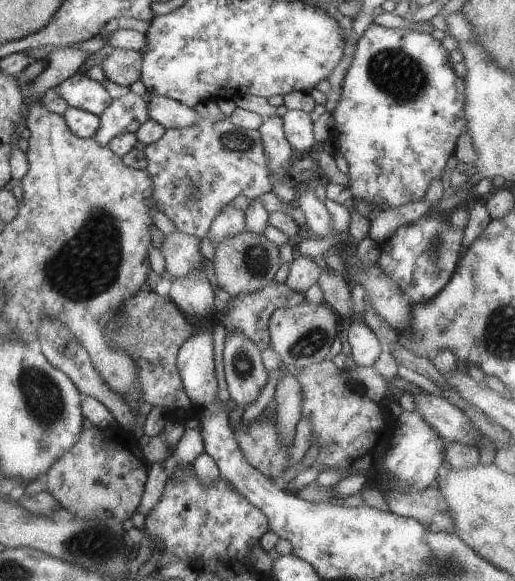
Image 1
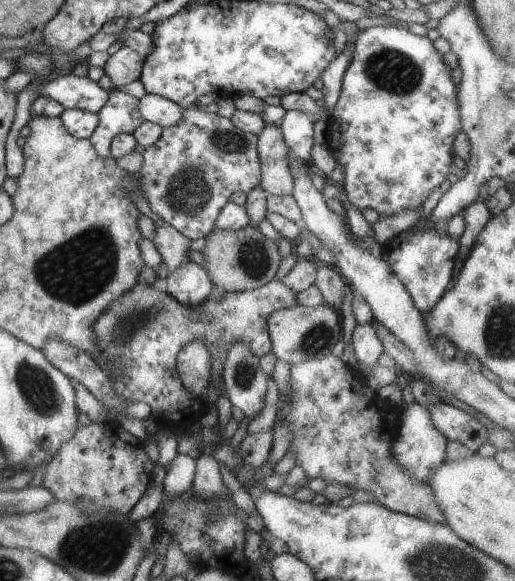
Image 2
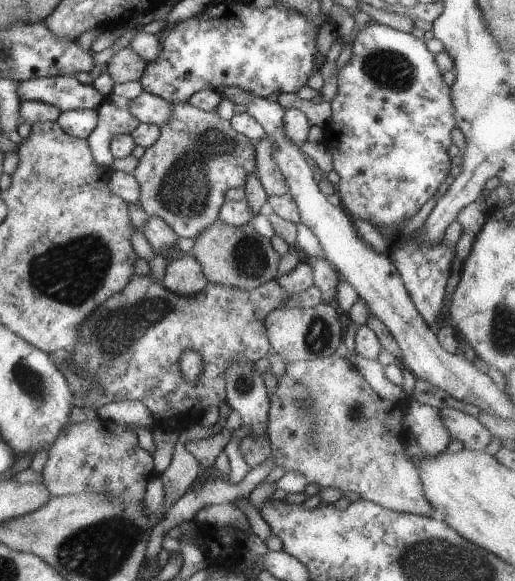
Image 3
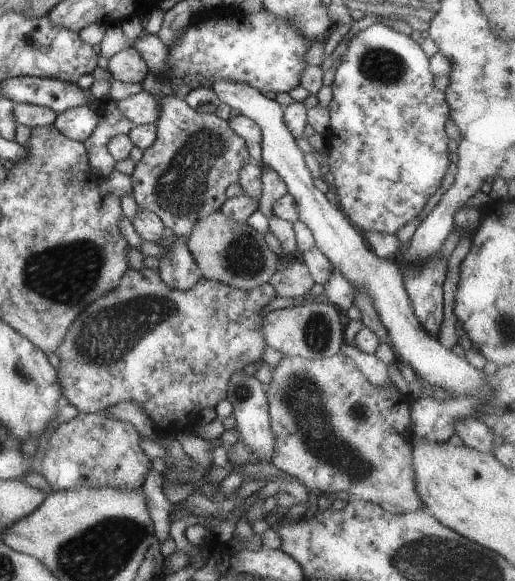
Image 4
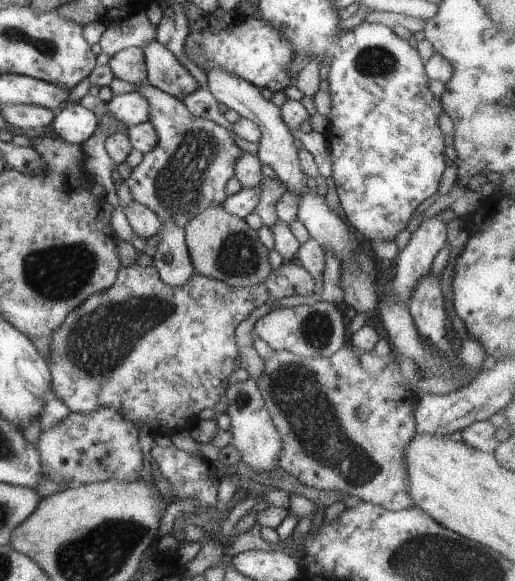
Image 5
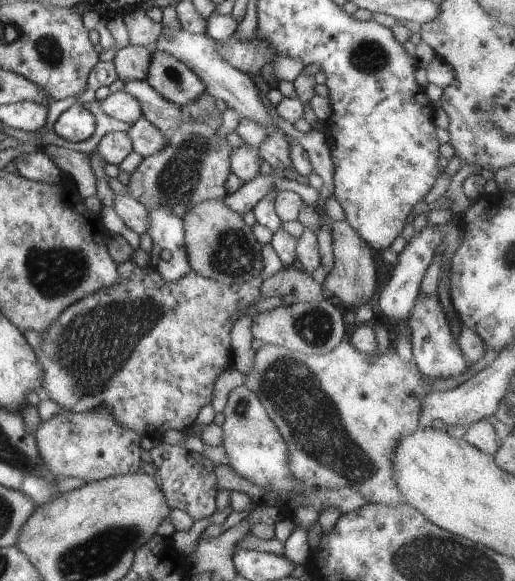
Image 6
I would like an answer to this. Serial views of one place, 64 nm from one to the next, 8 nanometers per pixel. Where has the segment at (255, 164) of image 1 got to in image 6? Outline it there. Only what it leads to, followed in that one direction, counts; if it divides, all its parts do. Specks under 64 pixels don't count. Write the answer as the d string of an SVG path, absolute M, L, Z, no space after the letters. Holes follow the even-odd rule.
M146 81L124 82L124 91L132 94L138 100L140 106L142 106L143 117L168 138L168 146L164 150L146 156L141 164L135 168L127 185L129 195L134 200L144 204L144 206L164 206L172 214L176 214L178 218L184 218L186 212L192 206L196 206L196 204L200 204L204 200L223 201L228 195L225 182L228 180L228 176L232 174L232 170L230 170L230 154L234 150L232 148L233 141L227 138L218 138L218 126L209 121L194 120L186 111L186 108L178 108L172 102L168 102Z

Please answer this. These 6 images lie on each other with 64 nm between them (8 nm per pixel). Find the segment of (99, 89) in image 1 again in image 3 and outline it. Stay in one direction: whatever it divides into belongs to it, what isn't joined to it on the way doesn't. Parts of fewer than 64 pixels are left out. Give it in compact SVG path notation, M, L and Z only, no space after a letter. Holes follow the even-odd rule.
M73 76L38 77L18 82L19 100L52 104L62 111L98 110L105 96Z

